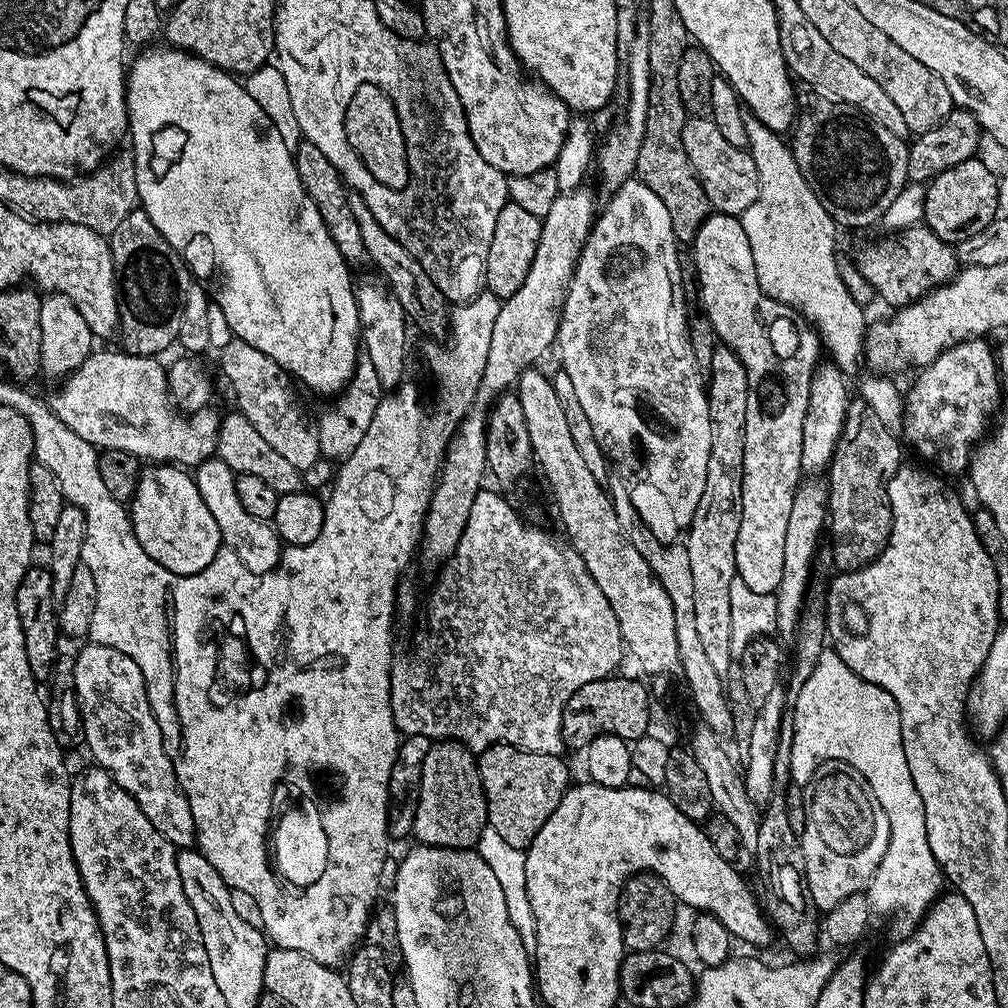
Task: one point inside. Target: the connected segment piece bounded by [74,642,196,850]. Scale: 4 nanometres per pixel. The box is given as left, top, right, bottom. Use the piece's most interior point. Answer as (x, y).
(120, 729)

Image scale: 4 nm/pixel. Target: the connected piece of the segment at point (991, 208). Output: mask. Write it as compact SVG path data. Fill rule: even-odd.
M980 158L967 160L938 174L925 187L923 223L946 244L955 246L986 230L986 226L997 219L999 210L997 173L992 173Z

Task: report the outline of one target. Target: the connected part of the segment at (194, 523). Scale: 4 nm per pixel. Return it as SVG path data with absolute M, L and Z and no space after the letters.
M156 462L141 471L136 492L130 501L130 519L134 534L145 554L154 558L158 566L166 566L166 570L179 576L206 570L206 566L214 562L222 547L218 522L214 522L214 514L210 514L206 502L202 502L202 494L198 494L193 473L171 462Z

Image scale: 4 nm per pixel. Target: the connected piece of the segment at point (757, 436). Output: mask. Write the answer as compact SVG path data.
M725 212L709 214L701 228L697 230L691 252L696 259L696 269L700 275L700 303L704 306L704 313L710 318L712 328L716 332L717 341L723 347L734 350L748 371L748 401L746 402L746 434L744 435L744 469L742 470L742 522L738 526L737 542L734 546L734 558L736 559L736 575L754 594L773 595L782 582L782 557L786 550L786 526L790 522L790 506L794 506L796 489L802 484L802 418L808 413L808 399L810 398L810 382L812 374L821 363L822 345L815 328L803 318L797 318L798 314L792 308L787 308L782 302L770 298L762 290L762 286L756 277L754 270L754 254L750 250L750 242L746 238L746 230L742 230L739 219L728 216Z

